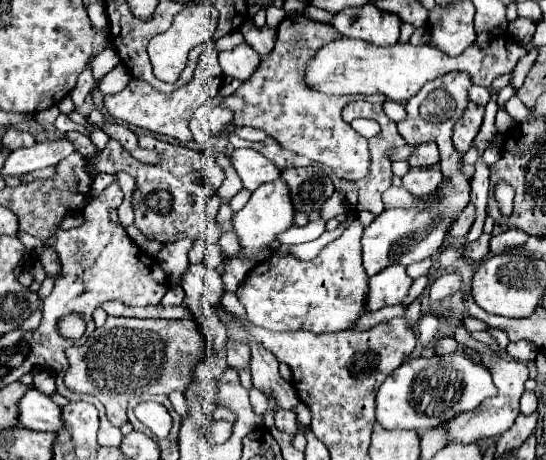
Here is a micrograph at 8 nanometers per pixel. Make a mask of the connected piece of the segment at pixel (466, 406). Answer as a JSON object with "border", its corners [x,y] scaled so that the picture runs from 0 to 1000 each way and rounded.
{"border":[[[795,772],[788,780],[747,780],[729,798],[714,820],[696,837],[689,854],[689,915],[703,933],[758,933],[758,937],[780,937],[791,933],[813,915],[824,915],[835,898],[861,893],[875,885],[890,863],[908,859],[908,841],[897,824],[894,802],[883,789],[872,789],[864,780],[842,776],[842,772]]]}

